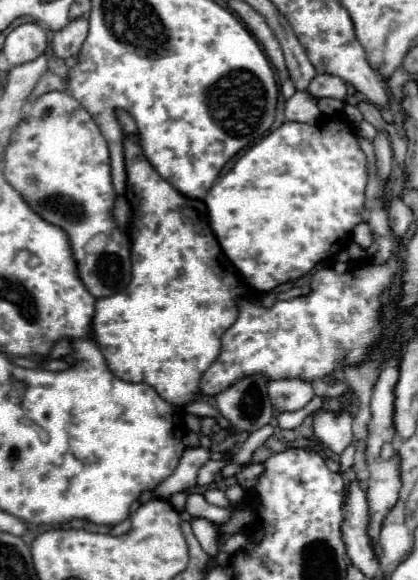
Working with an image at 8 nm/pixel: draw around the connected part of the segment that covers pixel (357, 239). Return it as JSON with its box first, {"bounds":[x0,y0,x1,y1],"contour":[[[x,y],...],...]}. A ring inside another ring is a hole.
{"bounds":[353,222,371,250],"contour":[[[365,222],[359,224],[359,226],[355,226],[355,230],[353,230],[353,242],[357,246],[361,246],[363,250],[367,250],[371,246],[371,228]]]}

